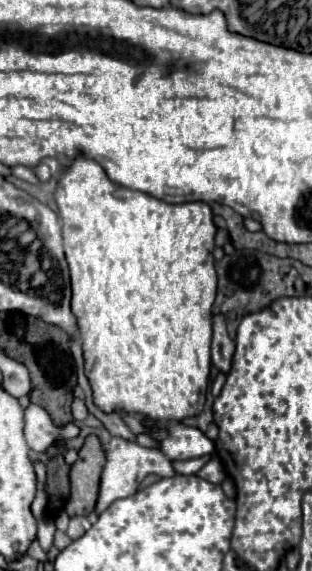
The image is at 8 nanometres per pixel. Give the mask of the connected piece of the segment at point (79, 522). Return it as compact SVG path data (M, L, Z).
M75 516L75 518L71 518L71 522L69 522L67 536L69 536L71 540L77 540L77 538L81 538L89 528L91 528L89 518L85 518L85 516Z

